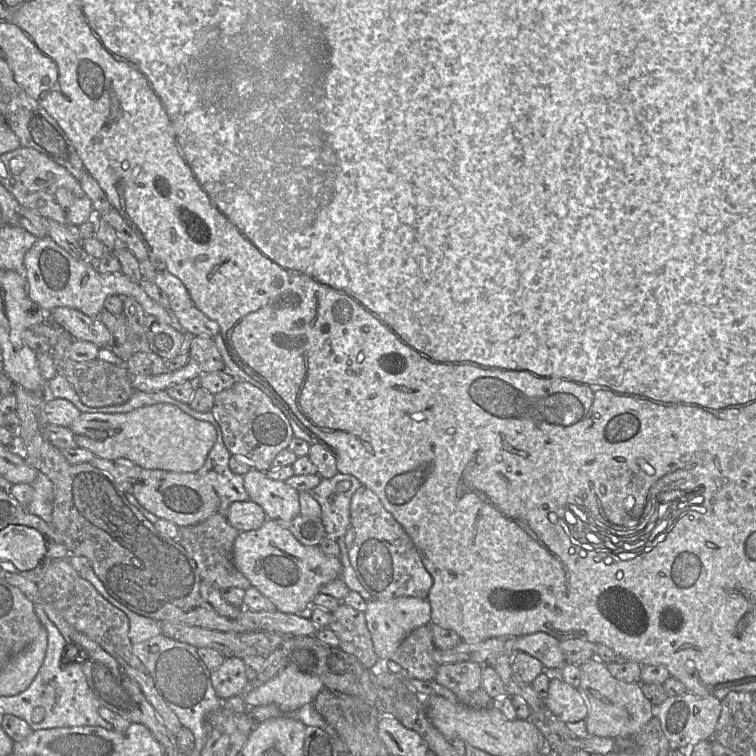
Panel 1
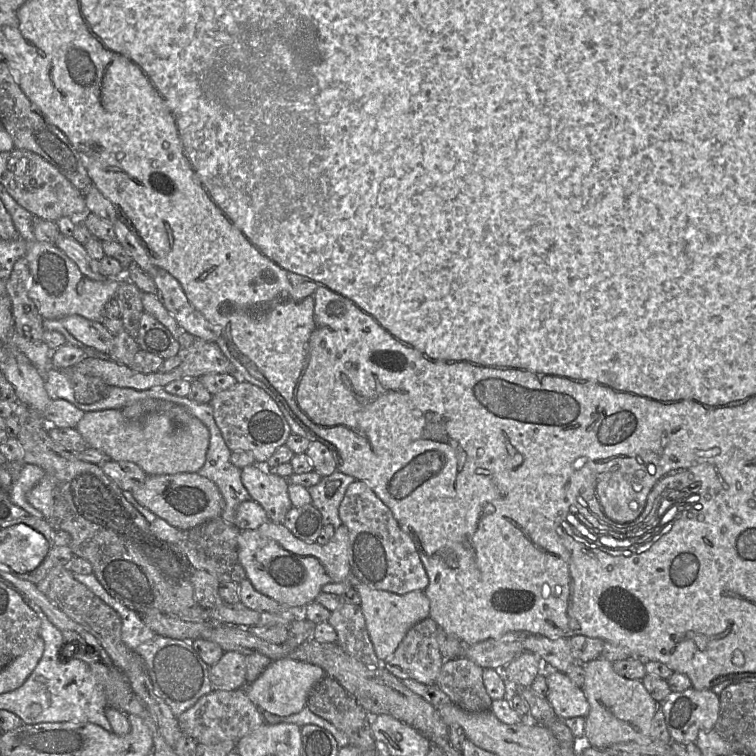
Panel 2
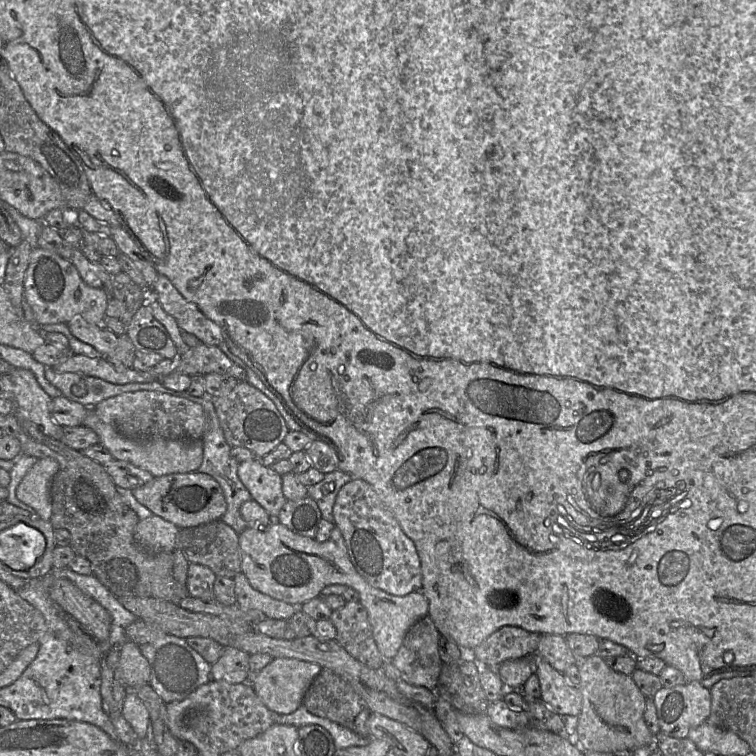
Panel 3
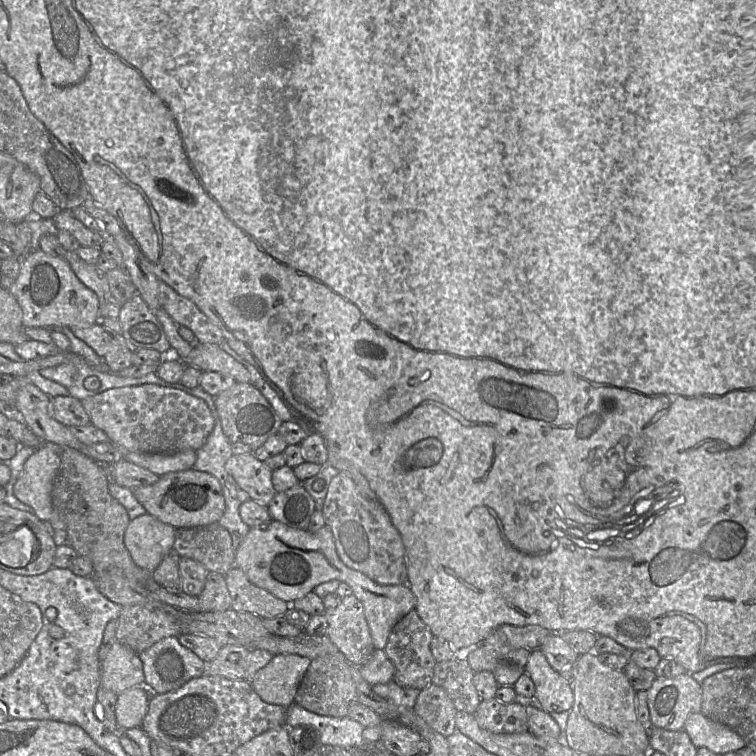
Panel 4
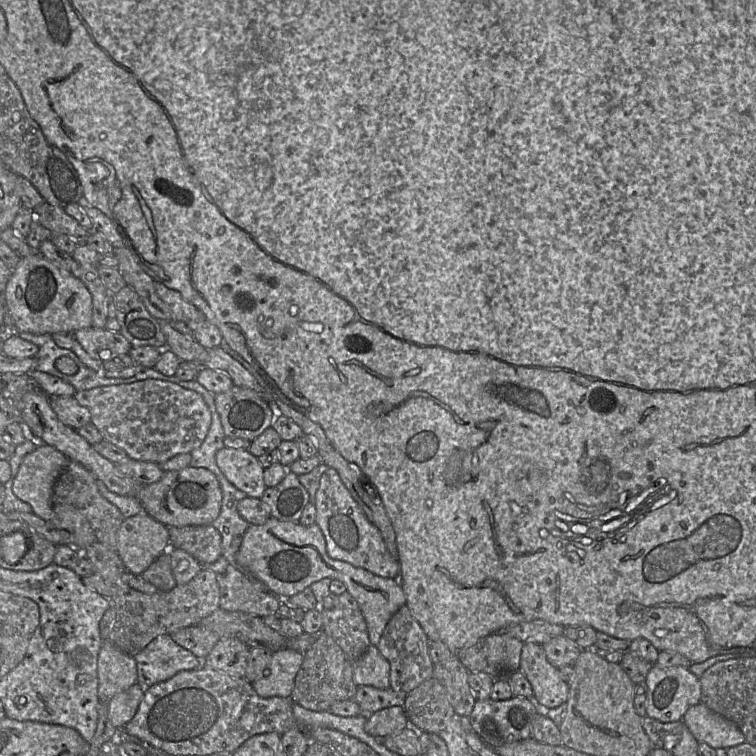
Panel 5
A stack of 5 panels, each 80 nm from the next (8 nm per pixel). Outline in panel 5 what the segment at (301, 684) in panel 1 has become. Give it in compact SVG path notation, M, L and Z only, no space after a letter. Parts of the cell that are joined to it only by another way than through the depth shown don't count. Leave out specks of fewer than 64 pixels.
M288 648L273 652L265 675L251 683L253 689L262 698L289 698L302 662L301 652Z

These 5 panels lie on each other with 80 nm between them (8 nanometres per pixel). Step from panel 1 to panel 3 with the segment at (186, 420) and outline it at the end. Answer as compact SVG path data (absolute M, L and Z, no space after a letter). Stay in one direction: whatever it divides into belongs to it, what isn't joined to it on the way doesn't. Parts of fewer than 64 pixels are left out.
M90 409L83 425L92 429L102 444L111 453L115 460L122 460L138 468L150 472L154 478L173 473L194 472L200 467L203 460L203 441L169 440L163 438L150 438L145 441L134 441L121 436L110 424L103 422L95 412Z

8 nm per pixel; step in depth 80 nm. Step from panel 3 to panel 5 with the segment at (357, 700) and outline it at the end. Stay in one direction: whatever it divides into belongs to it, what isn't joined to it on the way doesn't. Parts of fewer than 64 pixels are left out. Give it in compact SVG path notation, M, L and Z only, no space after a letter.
M324 631L316 635L313 645L303 654L303 662L295 677L293 691L290 695L292 702L315 712L328 712L330 707L340 701L353 700L357 685L353 680L352 662L346 657L341 647Z

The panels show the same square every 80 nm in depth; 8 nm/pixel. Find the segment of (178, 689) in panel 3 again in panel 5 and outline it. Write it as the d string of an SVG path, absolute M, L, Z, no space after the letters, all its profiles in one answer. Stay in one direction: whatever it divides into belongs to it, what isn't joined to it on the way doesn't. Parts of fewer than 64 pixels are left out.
M169 634L157 636L134 658L137 683L145 689L170 679L182 670L201 668L204 663L204 659L178 645Z

